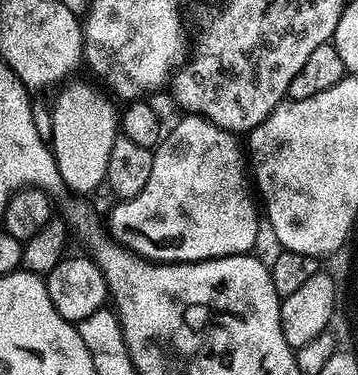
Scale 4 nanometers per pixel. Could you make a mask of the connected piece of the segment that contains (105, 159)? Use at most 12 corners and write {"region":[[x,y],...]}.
{"region":[[65,85],[50,145],[69,191],[102,186],[119,113],[94,87]]}

